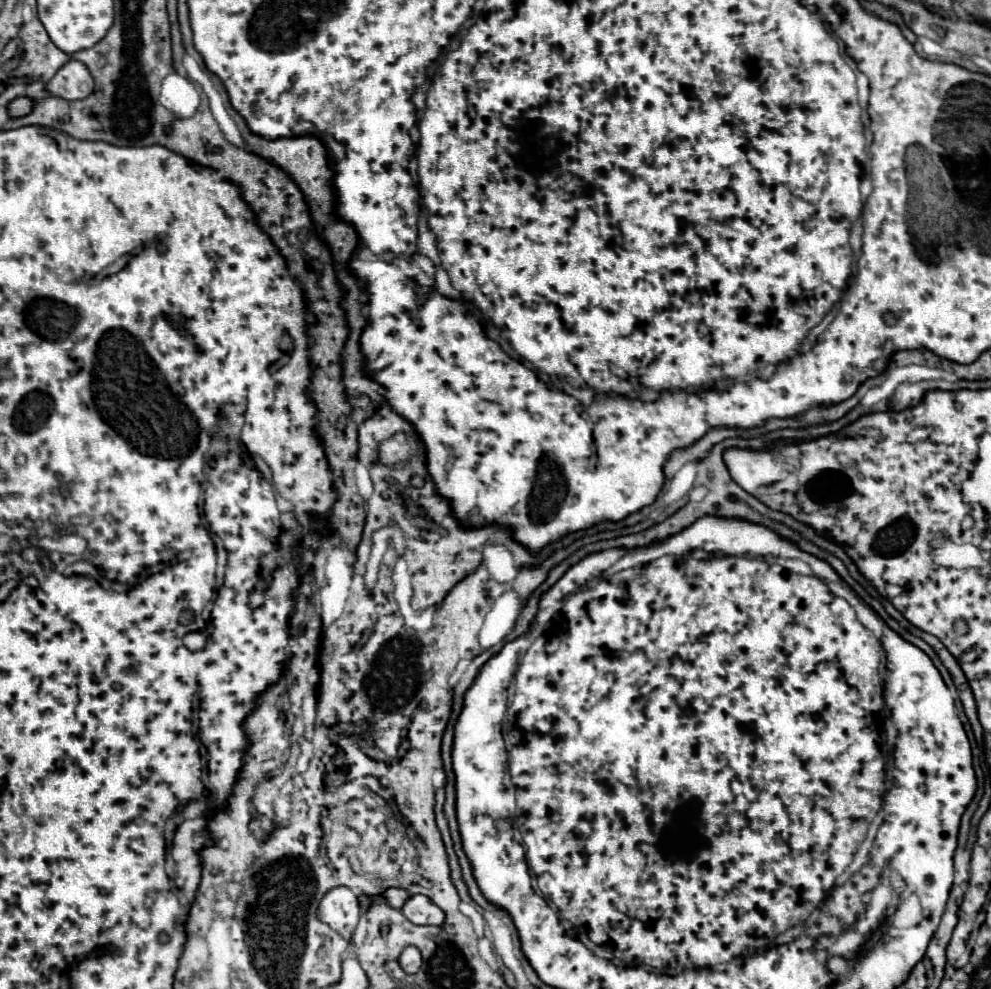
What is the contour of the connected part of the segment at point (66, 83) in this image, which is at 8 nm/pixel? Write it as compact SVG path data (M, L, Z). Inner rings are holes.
M69 61L51 79L49 91L68 101L84 99L93 93L93 77L83 63Z

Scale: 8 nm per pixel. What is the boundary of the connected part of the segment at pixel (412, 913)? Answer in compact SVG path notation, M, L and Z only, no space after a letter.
M413 895L405 905L403 905L403 915L415 923L415 925L435 925L441 927L445 923L443 909L431 903L429 897L425 895Z

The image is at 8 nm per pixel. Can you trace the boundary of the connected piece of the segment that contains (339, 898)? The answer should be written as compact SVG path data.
M347 887L331 889L323 897L317 915L321 921L325 921L329 927L333 927L335 931L339 931L343 937L349 939L361 917L357 895Z

